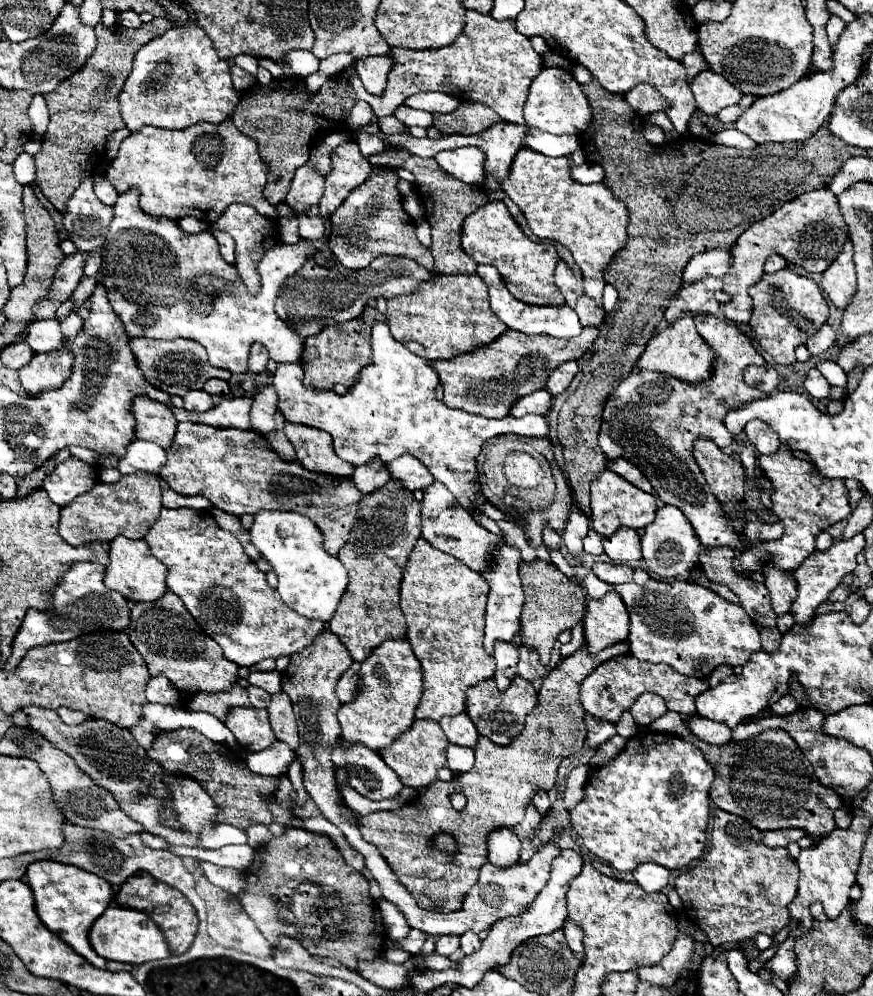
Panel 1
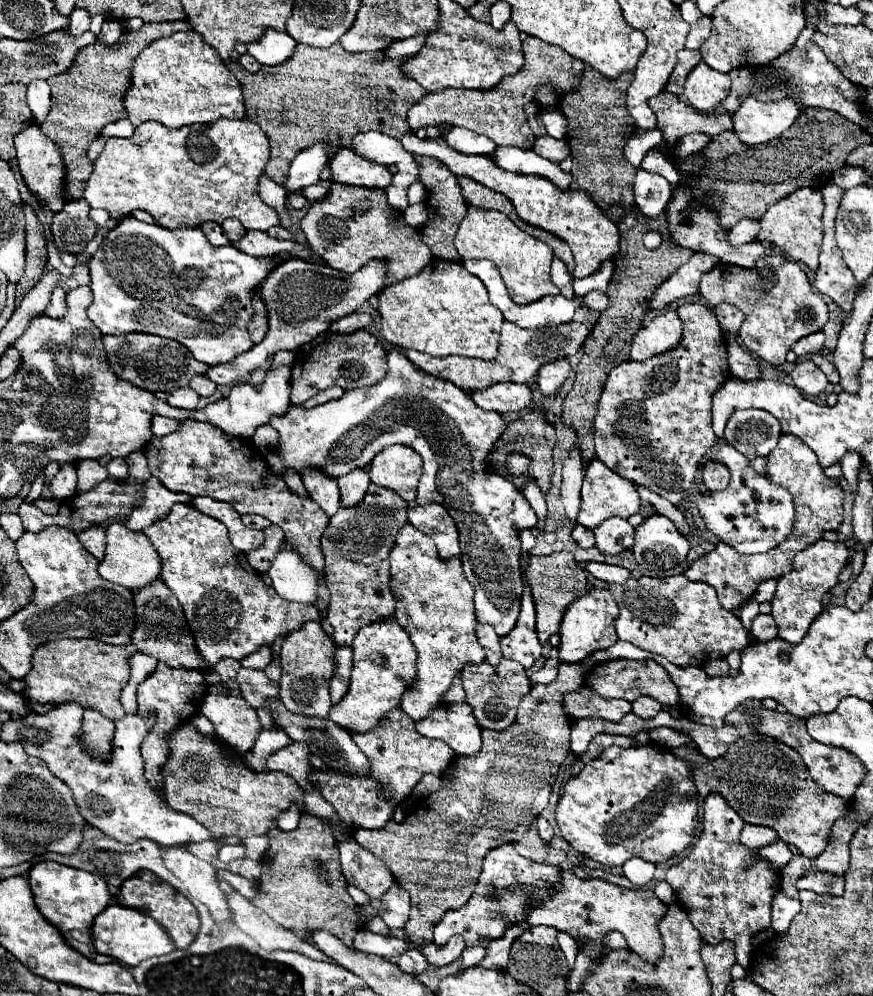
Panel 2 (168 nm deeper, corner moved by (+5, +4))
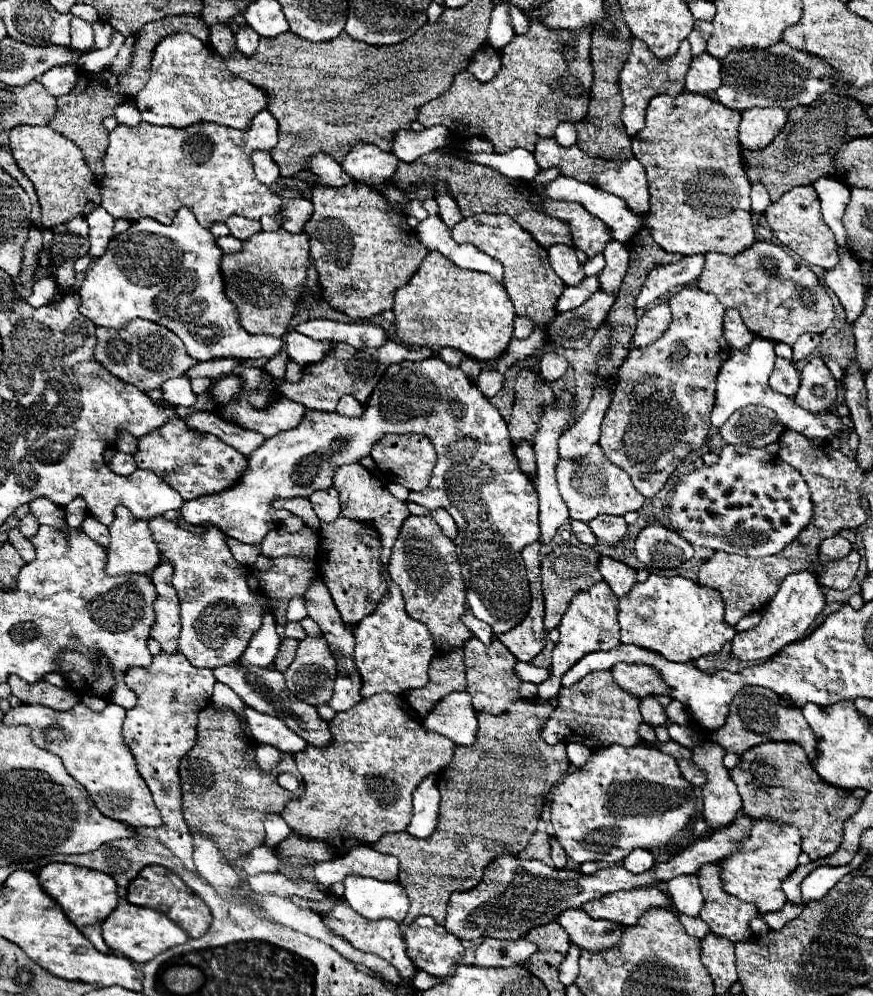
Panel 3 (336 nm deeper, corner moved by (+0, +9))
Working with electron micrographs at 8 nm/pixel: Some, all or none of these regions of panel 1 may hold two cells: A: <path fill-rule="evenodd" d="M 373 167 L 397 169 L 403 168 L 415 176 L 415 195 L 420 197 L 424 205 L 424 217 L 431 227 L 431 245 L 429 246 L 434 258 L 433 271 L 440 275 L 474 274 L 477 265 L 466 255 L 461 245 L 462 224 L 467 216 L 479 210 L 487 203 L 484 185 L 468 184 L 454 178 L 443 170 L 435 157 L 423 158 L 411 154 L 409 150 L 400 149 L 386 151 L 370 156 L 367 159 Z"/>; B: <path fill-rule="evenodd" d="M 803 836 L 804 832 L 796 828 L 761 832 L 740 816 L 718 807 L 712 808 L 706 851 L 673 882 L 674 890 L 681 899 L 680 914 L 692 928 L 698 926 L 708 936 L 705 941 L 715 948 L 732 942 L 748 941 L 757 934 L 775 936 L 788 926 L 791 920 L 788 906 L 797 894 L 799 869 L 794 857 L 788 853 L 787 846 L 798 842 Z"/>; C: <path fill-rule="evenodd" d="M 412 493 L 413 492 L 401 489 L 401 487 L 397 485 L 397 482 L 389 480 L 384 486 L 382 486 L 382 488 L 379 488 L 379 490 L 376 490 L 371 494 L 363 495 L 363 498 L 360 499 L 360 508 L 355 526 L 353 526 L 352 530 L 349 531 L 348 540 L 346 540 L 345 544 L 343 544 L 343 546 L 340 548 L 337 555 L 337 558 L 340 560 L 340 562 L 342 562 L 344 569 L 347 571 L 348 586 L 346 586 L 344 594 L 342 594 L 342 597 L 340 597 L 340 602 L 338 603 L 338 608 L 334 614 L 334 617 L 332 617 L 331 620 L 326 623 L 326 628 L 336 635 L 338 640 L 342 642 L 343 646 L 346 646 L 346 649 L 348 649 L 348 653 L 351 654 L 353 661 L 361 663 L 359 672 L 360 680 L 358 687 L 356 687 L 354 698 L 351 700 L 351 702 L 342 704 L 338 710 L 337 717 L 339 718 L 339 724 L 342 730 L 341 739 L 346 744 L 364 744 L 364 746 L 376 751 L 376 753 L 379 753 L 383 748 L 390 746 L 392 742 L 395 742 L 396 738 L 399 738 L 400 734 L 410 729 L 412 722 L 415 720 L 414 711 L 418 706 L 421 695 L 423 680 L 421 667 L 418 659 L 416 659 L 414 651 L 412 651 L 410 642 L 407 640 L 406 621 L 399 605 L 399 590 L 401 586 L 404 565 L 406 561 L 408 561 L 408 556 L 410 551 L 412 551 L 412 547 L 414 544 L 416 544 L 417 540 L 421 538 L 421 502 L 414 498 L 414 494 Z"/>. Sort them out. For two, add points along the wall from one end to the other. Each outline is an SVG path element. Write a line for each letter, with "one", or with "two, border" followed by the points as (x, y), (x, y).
A: one
B: two, border (761, 832), (760, 840), (769, 847), (786, 848)
C: two, border (406, 638), (389, 637), (384, 639), (361, 663)

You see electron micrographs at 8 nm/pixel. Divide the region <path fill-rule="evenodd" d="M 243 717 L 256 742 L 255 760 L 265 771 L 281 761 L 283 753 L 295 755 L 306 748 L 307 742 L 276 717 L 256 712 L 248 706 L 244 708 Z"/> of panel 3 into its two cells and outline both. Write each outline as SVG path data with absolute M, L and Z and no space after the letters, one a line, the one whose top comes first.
M248 706L244 708L243 717L251 731L252 740L257 744L268 744L291 755L303 752L306 748L307 742L276 717L256 712Z
M255 744L255 760L265 770L270 769L281 761L283 752L268 744Z

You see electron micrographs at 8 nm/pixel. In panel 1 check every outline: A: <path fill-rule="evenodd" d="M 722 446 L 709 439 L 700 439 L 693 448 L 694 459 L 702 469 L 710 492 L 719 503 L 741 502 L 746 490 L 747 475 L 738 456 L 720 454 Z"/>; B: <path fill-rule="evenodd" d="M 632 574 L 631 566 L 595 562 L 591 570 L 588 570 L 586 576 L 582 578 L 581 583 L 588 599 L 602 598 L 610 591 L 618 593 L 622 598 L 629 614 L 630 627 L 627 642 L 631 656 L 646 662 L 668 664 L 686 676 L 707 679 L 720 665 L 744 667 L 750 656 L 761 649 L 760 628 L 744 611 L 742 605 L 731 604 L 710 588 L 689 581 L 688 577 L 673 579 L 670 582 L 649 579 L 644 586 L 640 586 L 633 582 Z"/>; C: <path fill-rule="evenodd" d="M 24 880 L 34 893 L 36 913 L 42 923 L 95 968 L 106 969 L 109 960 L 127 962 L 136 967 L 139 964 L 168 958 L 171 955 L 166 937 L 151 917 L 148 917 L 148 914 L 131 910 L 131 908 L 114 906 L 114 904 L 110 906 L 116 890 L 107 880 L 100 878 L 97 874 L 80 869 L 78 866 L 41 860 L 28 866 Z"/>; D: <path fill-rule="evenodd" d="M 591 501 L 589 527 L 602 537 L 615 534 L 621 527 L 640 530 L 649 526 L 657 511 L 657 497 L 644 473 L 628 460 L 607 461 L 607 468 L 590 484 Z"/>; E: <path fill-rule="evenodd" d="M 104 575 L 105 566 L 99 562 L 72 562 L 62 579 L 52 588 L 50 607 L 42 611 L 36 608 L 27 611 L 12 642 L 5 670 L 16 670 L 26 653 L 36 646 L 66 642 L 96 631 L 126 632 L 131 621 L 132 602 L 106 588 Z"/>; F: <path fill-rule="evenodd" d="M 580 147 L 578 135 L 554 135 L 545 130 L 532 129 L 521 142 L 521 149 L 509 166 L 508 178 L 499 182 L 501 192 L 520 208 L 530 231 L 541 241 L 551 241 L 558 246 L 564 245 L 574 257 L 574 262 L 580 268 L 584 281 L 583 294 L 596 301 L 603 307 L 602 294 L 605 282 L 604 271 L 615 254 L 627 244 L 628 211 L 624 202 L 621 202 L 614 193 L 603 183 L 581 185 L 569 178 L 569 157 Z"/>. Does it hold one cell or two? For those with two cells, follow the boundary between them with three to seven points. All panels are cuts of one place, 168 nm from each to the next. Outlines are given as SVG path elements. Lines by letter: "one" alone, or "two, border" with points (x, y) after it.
A: one
B: two, border (589, 570), (609, 583), (632, 582)
C: two, border (109, 905), (93, 922), (88, 932), (89, 944), (106, 961)
D: two, border (607, 468), (621, 475), (629, 483), (652, 493)
E: one
F: two, border (521, 148), (528, 147), (553, 157), (568, 157)

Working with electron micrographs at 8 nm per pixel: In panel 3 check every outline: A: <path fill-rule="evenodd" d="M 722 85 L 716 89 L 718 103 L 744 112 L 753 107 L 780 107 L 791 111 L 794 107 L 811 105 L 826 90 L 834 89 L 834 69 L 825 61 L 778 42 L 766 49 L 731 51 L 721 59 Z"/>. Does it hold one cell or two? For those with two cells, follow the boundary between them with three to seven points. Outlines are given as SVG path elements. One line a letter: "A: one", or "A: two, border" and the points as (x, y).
A: one

